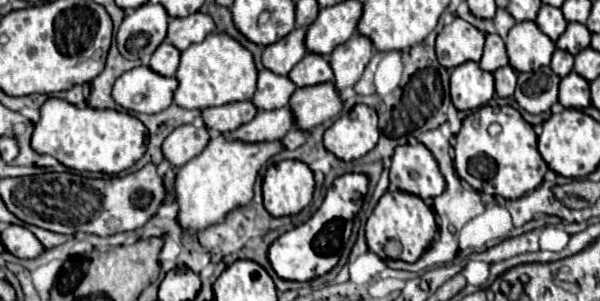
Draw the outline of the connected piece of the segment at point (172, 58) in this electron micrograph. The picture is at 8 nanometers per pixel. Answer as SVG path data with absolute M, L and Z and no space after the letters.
M162 42L152 54L148 66L160 76L174 76L178 70L178 62L180 62L180 52L172 44Z

